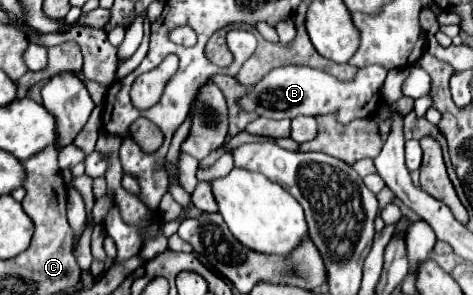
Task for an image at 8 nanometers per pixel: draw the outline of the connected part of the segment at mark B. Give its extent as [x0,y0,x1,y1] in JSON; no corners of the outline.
[240,65,386,123]

